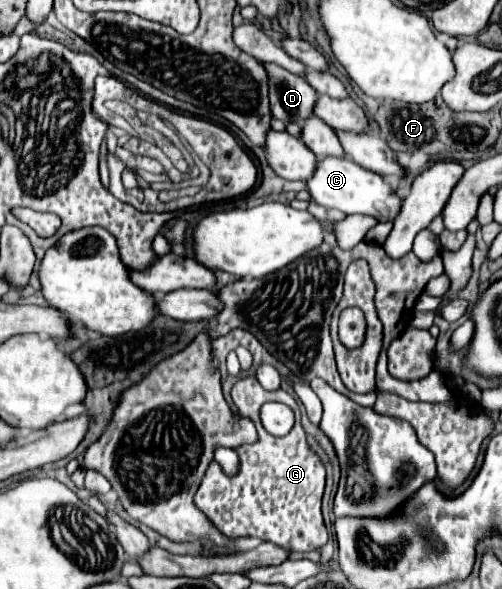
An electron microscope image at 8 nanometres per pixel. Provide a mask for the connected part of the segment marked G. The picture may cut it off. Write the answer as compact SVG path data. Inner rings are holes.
M246 377L232 389L232 399L242 417L250 417L258 429L258 441L238 447L242 455L242 471L236 477L226 477L218 463L206 471L202 485L194 495L194 505L204 511L210 521L228 537L260 537L288 551L314 551L328 541L321 504L326 481L326 469L310 451L306 433L300 425L298 403L292 395L278 389L268 393L258 379ZM266 401L286 403L296 413L296 425L284 437L270 435L260 423L260 407Z

